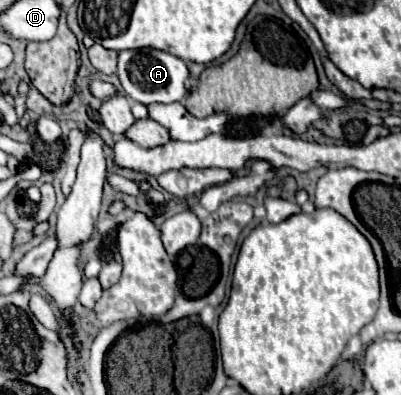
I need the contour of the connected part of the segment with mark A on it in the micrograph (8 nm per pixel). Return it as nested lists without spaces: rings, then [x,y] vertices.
[[[144,47],[144,49],[126,49],[118,53],[118,71],[116,71],[122,89],[126,95],[134,101],[140,101],[142,105],[148,103],[172,103],[172,101],[182,101],[188,93],[186,85],[190,81],[190,73],[186,63],[160,49]]]

